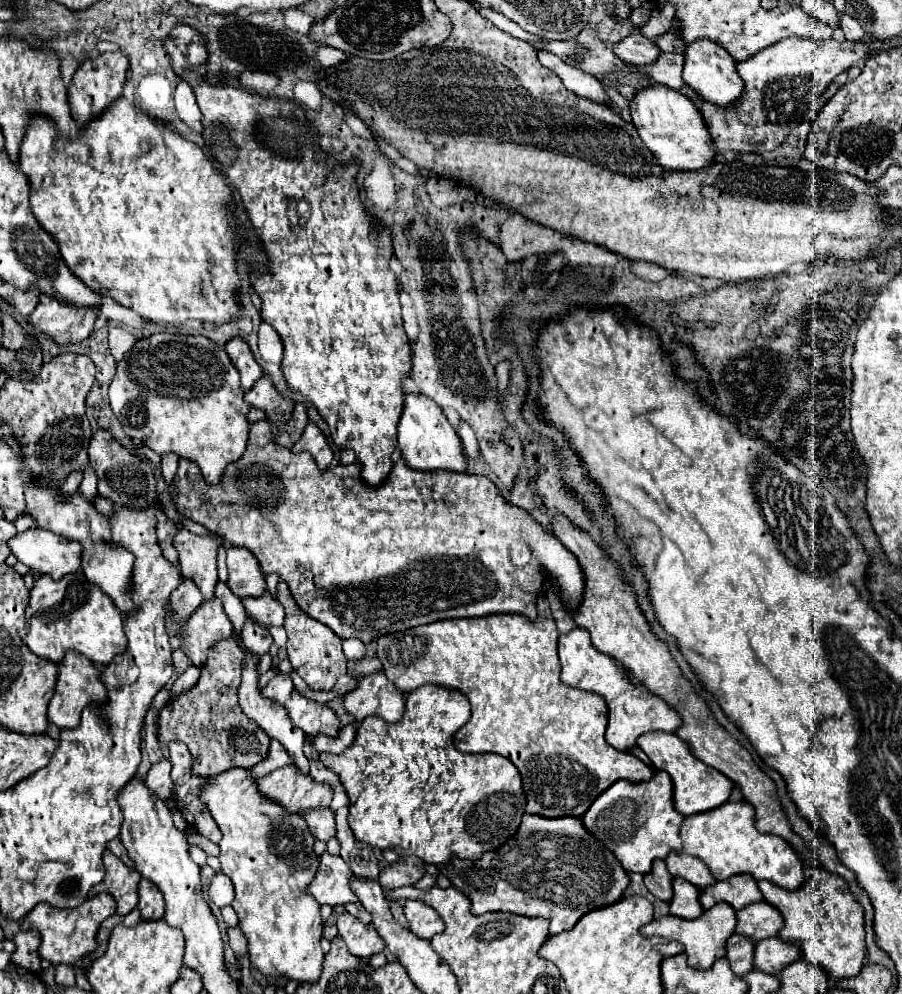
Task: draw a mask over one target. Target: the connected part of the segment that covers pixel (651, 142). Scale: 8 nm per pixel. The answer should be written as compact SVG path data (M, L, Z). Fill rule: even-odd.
M649 86L641 90L635 100L631 100L631 118L643 144L655 156L655 162L661 168L669 172L689 172L715 164L717 150L713 146L709 128L695 104L681 92L665 86Z

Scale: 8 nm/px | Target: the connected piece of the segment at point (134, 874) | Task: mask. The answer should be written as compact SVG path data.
M109 850L103 854L103 864L105 864L105 892L111 894L117 902L117 914L125 916L129 910L137 906L137 886L139 886L139 872L133 868L127 868L115 854Z

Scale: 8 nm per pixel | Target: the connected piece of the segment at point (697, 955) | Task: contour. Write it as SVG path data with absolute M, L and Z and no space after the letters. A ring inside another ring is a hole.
M721 902L721 904L715 904L711 910L705 910L695 920L683 920L683 918L669 914L669 916L663 916L659 920L653 920L653 922L641 926L639 932L645 934L645 936L663 936L663 938L669 938L669 940L677 940L685 946L687 962L693 968L711 968L715 960L725 956L725 944L727 944L729 936L735 932L735 924L737 924L735 910L729 908L729 904Z

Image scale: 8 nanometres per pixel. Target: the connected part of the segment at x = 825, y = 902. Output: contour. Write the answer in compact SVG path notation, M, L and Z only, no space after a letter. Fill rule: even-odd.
M815 866L811 878L797 890L785 890L767 880L759 880L759 890L765 902L783 914L785 926L779 932L783 942L799 944L807 960L823 966L831 978L857 976L865 962L865 914L843 876Z

